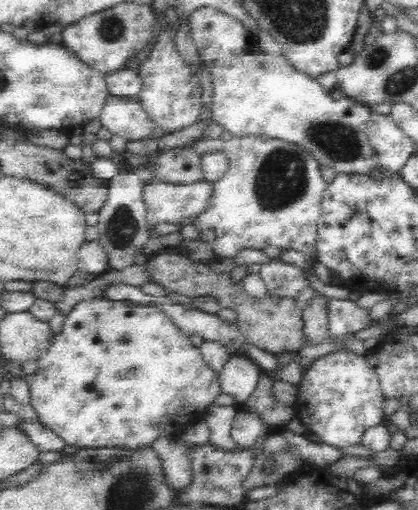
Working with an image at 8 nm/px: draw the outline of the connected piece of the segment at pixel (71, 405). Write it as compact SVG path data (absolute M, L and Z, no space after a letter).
M104 296L89 302L79 302L73 310L65 316L62 330L53 335L51 345L48 350L37 360L39 363L39 372L33 375L27 375L26 381L31 394L31 406L35 406L39 412L39 419L54 432L63 436L69 445L77 445L82 448L101 448L101 447L125 447L130 449L139 449L148 447L155 438L159 436L179 435L181 430L185 429L193 421L202 417L205 408L219 394L220 384L218 375L207 368L199 348L195 347L180 328L177 328L170 318L167 318L160 310L156 308L143 308L142 306L133 306L127 302L113 300Z

